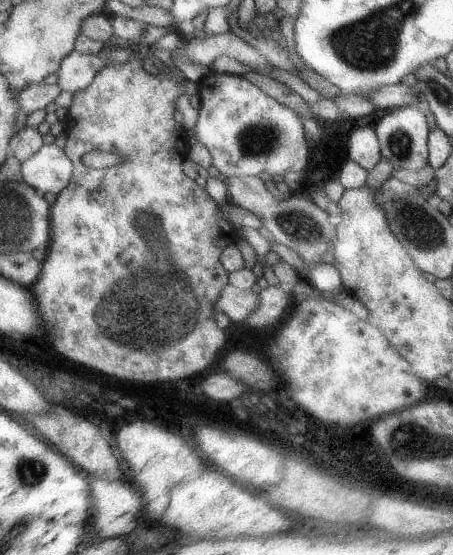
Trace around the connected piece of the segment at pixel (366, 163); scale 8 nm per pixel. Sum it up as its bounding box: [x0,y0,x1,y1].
[349,124,382,171]

